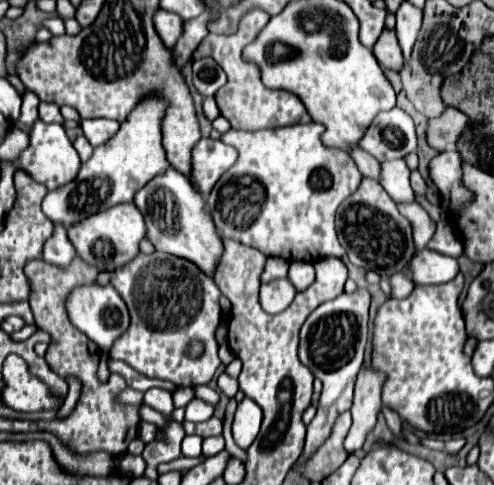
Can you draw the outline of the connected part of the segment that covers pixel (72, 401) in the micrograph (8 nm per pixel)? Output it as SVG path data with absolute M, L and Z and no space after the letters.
M68 375L66 383L68 383L68 397L66 397L64 405L58 409L56 419L64 419L64 417L68 417L68 415L70 415L70 413L76 409L78 399L80 399L80 395L82 395L82 381L80 381L78 377Z

